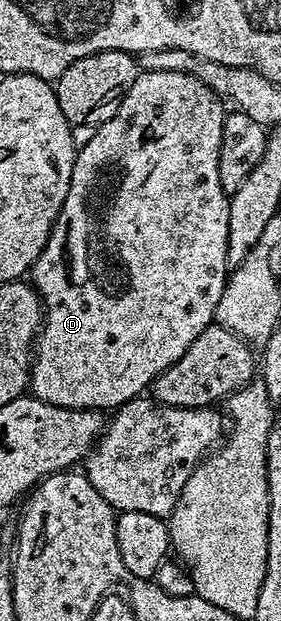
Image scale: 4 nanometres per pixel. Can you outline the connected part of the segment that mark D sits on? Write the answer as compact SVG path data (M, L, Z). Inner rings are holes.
M142 70L138 78L132 84L132 88L128 88L128 92L124 96L124 100L120 104L120 108L116 112L116 116L112 116L109 120L102 123L93 131L94 134L86 143L77 147L74 163L72 164L72 180L68 184L68 196L64 196L64 204L58 213L58 219L54 221L52 232L48 236L48 244L44 248L44 252L40 252L40 256L35 260L32 267L32 285L38 292L38 297L42 300L44 307L44 317L42 319L42 329L39 330L37 339L32 347L32 365L30 368L30 385L29 393L33 397L44 400L53 406L63 406L64 408L72 408L73 410L100 410L103 412L113 411L115 408L131 402L133 398L139 397L143 393L142 390L149 387L156 380L156 376L160 376L160 372L164 372L164 368L168 368L172 364L176 364L176 360L180 360L180 356L184 356L184 352L188 352L188 348L192 344L192 340L196 340L196 336L200 336L200 332L204 332L204 328L211 325L215 321L218 313L218 305L220 304L220 296L226 290L226 279L228 277L228 267L226 264L226 253L228 252L228 208L230 200L224 192L224 188L220 188L220 172L218 171L218 157L220 156L220 136L224 128L224 120L227 111L222 110L223 99L214 93L212 88L208 88L208 84L204 84L204 80L200 80L191 74L184 72L148 72Z

